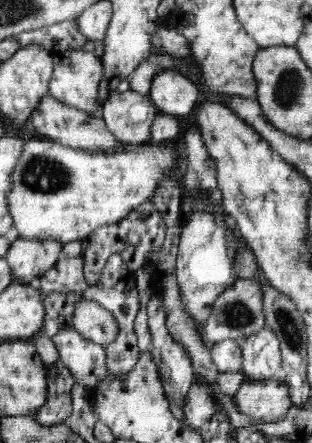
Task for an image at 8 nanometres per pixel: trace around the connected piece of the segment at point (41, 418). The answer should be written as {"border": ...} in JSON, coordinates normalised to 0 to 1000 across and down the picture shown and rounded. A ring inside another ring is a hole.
{"border":[[[186,817],[147,824],[151,887],[144,910],[103,937],[109,950],[144,964],[196,957],[231,935],[228,876],[234,847]]]}

